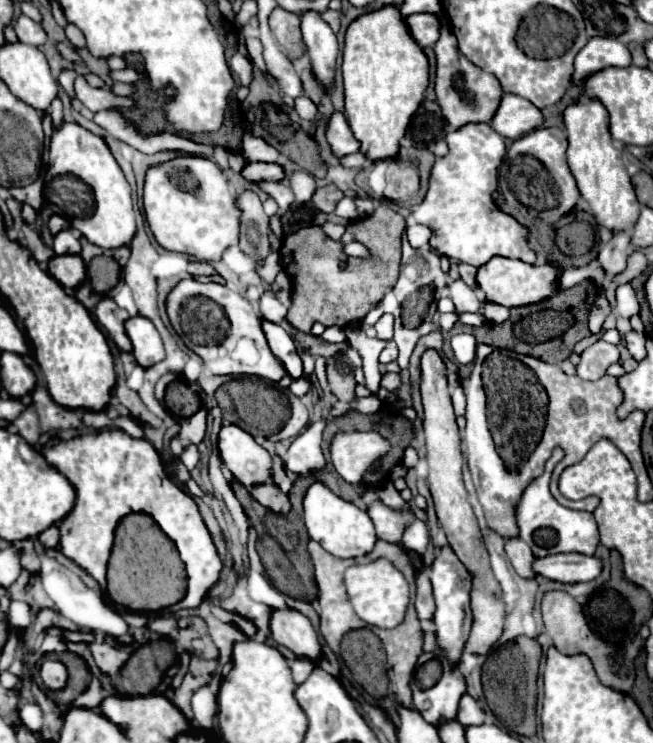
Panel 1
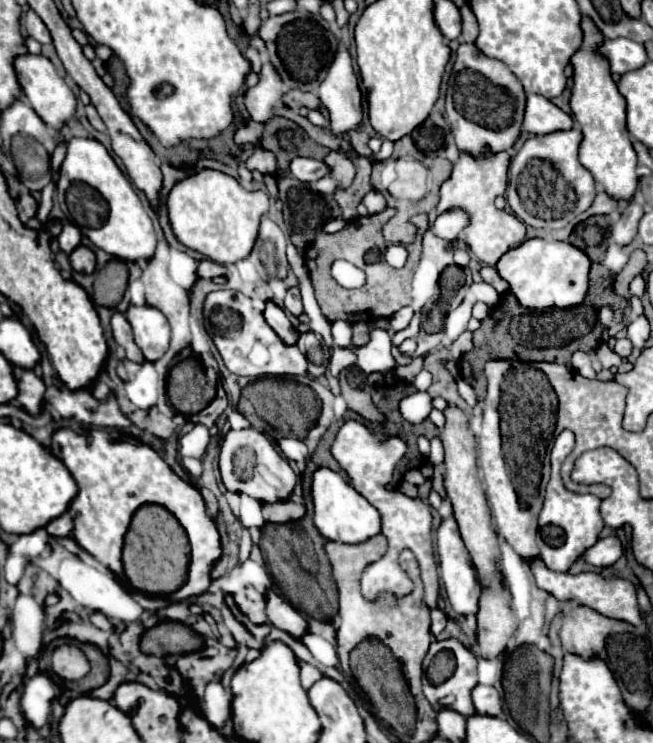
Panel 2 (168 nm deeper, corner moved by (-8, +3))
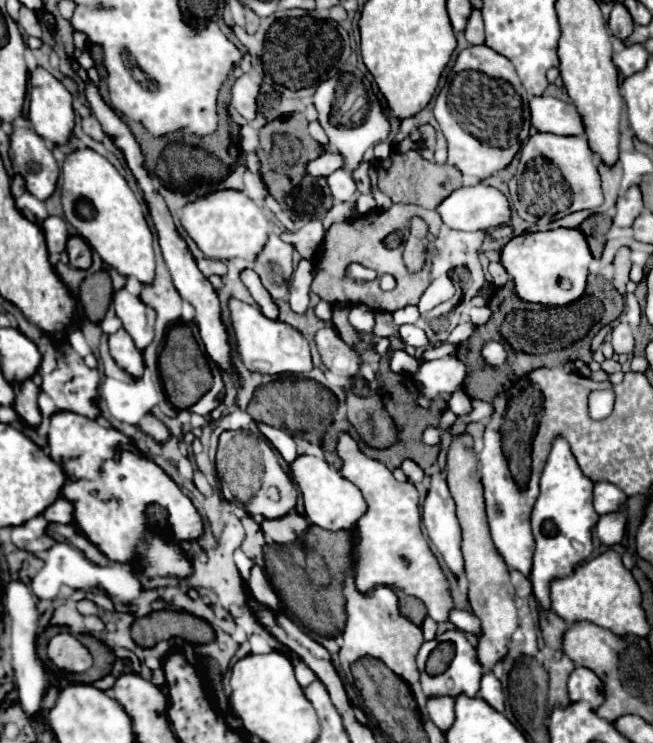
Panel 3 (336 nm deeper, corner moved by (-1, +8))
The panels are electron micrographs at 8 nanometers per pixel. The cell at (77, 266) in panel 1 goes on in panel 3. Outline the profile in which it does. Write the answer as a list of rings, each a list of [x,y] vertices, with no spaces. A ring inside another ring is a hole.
[[[72,236],[66,244],[66,252],[68,252],[68,258],[70,258],[70,264],[74,268],[90,268],[92,264],[92,250],[90,246],[80,238],[80,236]]]

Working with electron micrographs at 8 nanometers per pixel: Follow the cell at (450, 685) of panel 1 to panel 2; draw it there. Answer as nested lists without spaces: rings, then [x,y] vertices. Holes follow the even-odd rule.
[[[457,639],[434,641],[423,660],[424,671],[434,656],[442,650],[449,650],[457,657],[457,669],[441,685],[431,685],[429,681],[423,683],[423,693],[427,701],[433,705],[435,711],[453,709],[465,717],[475,715],[471,691],[477,685],[477,657]]]

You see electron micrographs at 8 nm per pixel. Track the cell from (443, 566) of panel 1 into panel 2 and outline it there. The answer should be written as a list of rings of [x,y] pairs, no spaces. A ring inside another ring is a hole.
[[[453,515],[443,519],[441,525],[437,527],[437,553],[439,553],[441,579],[443,579],[447,597],[451,601],[451,609],[461,613],[461,615],[475,613],[479,609],[477,601],[479,601],[479,595],[481,595],[481,585],[477,581],[475,567],[473,567],[471,557],[467,555],[467,549],[465,549],[463,541],[461,541],[461,535],[459,535],[459,529],[457,529],[457,521],[455,521]]]

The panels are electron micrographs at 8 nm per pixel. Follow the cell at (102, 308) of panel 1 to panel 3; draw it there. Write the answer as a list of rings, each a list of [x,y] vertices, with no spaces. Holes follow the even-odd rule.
[[[120,328],[118,332],[108,336],[108,344],[110,344],[110,354],[116,360],[116,364],[120,368],[124,368],[126,372],[130,372],[132,376],[142,376],[144,370],[144,360],[142,360],[142,352],[134,346],[130,334]]]

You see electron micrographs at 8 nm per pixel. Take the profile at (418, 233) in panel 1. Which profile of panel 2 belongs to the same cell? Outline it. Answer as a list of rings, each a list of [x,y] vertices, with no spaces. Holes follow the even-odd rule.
[[[449,209],[449,211],[441,213],[441,215],[435,219],[431,231],[433,231],[437,237],[443,237],[443,239],[447,239],[447,241],[453,241],[453,239],[457,239],[457,237],[461,235],[461,231],[463,231],[467,225],[469,225],[469,215],[467,215],[467,211],[463,211],[463,209],[457,209],[457,211],[455,211],[455,209]]]

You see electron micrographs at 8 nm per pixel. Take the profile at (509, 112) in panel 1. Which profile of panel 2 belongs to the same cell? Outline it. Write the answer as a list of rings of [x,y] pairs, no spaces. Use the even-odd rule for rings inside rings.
[[[527,95],[527,111],[523,119],[523,131],[535,135],[547,135],[553,131],[567,131],[573,127],[571,115],[561,111],[549,99],[541,95]]]

